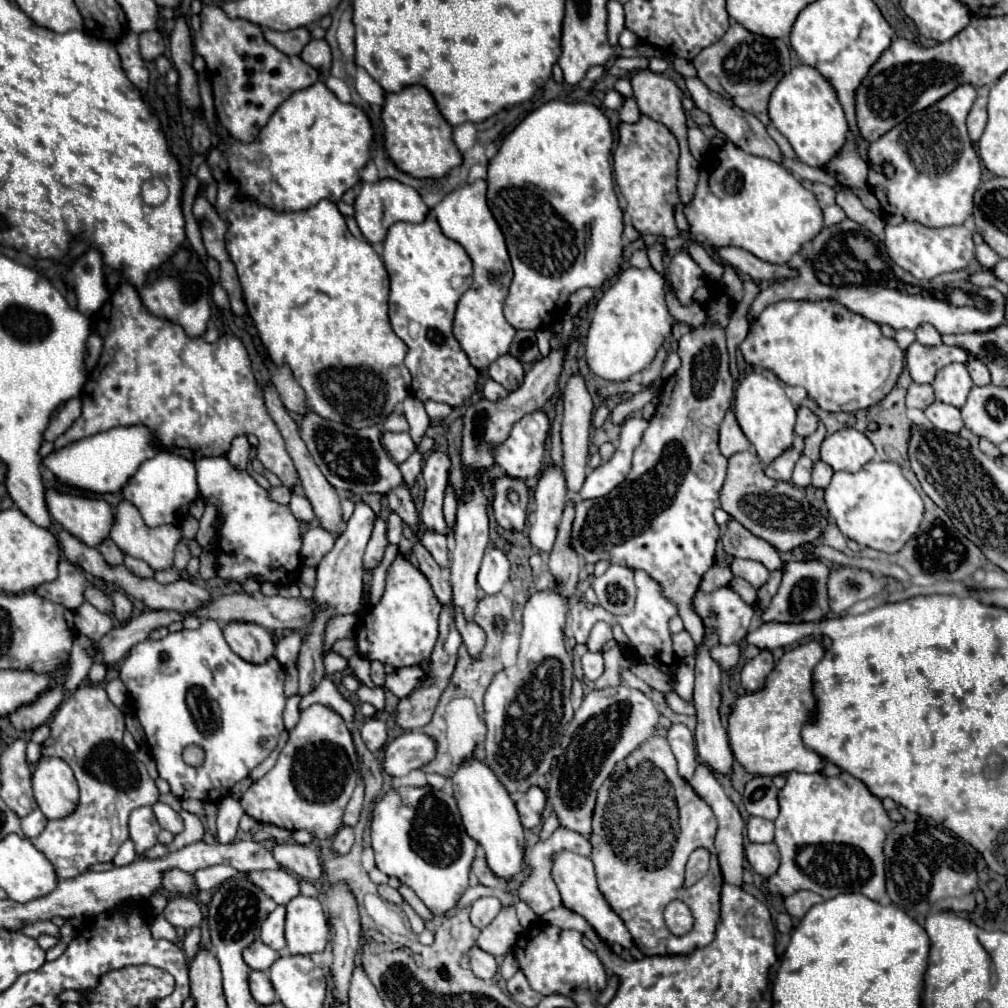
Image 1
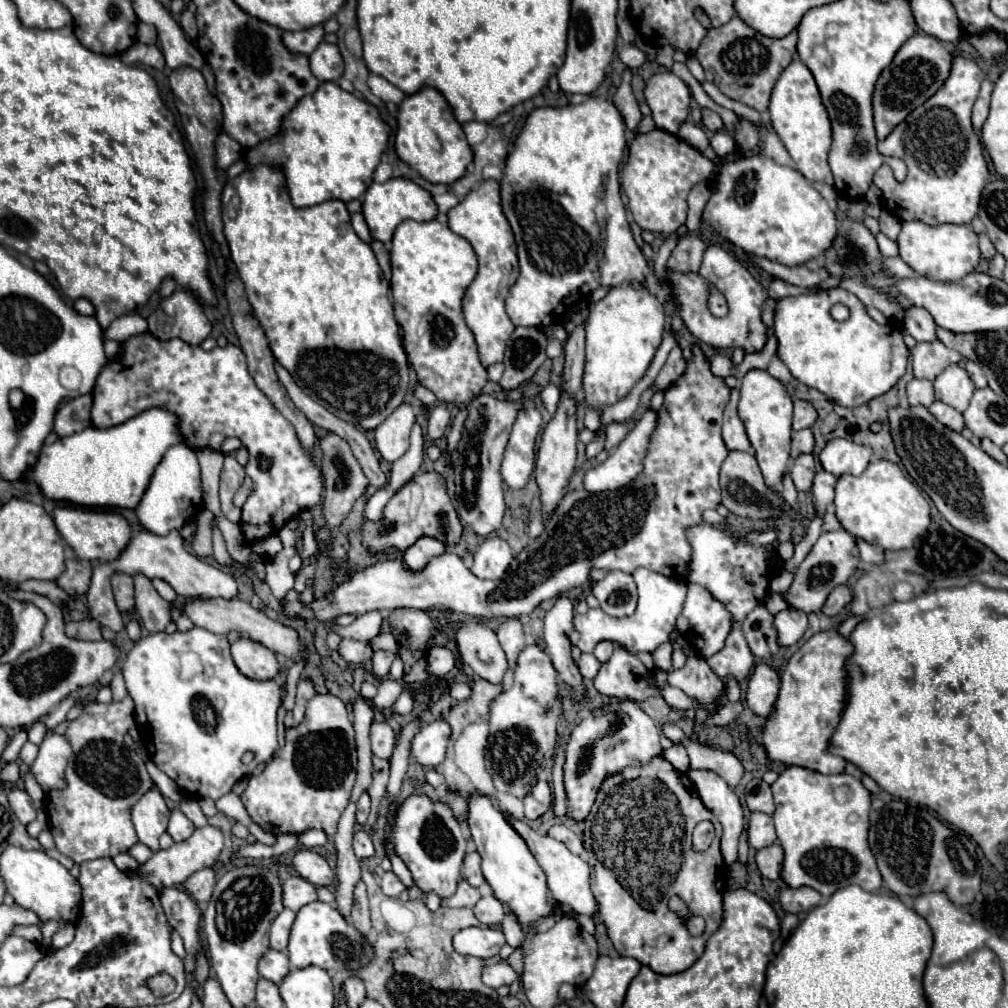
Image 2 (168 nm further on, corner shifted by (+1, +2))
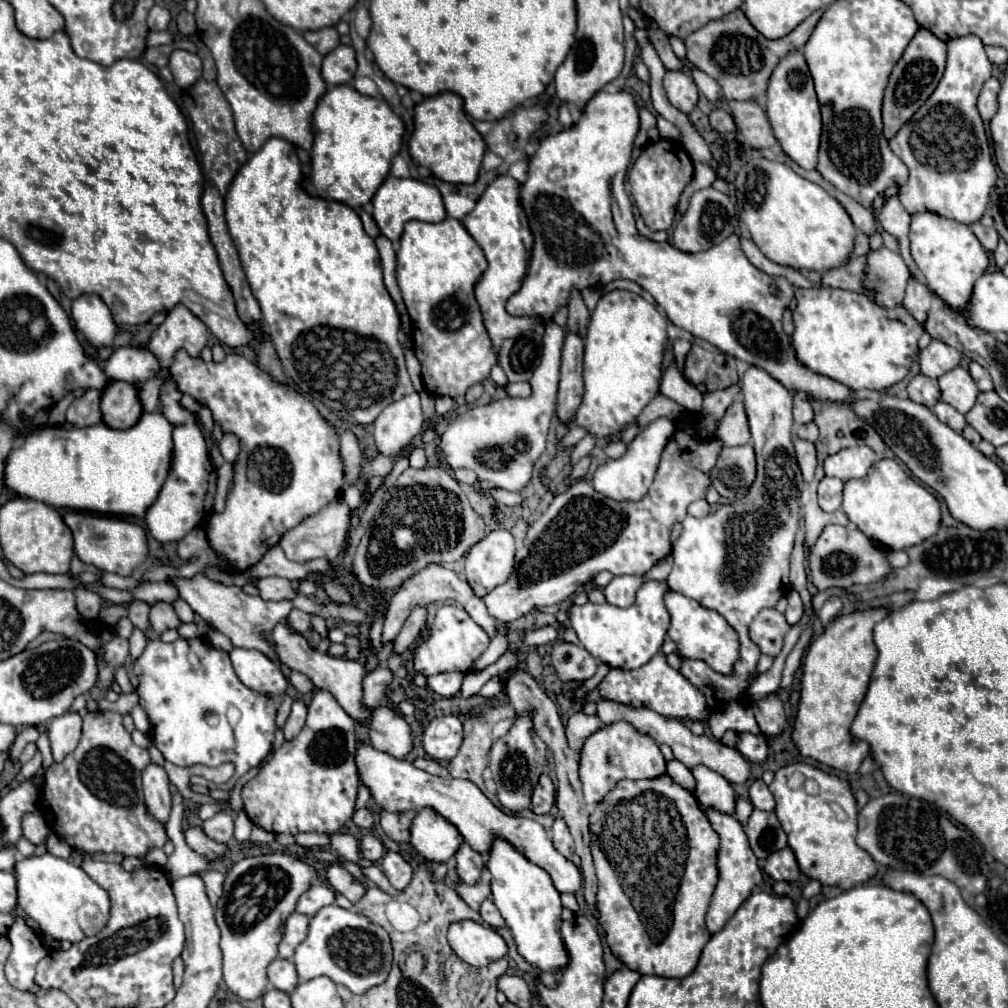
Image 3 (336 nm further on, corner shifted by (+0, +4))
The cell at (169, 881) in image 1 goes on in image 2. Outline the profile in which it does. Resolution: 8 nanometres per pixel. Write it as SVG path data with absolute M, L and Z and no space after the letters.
M200 869L192 877L186 879L184 887L186 891L200 903L208 903L208 897L212 897L212 889L216 885L216 871L214 869Z

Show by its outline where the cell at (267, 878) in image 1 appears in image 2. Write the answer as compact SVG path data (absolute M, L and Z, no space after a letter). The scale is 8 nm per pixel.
M298 875L286 877L282 889L284 889L284 907L292 909L294 913L312 901L318 901L316 887Z

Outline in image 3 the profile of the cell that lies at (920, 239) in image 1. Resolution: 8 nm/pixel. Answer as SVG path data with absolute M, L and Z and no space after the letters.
M917 213L911 219L909 241L911 255L921 273L925 275L927 287L951 307L965 307L973 283L979 279L979 275L985 273L989 265L987 253L981 247L975 233L971 231L971 227L951 219L941 219L939 215L933 213Z

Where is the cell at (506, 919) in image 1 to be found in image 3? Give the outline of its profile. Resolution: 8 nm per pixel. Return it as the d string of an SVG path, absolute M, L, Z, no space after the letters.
M475 921L453 923L449 927L449 945L461 961L473 967L489 965L507 955L505 939L495 929L483 927Z

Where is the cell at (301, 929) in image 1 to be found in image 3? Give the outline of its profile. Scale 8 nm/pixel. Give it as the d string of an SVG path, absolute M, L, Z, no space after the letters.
M327 905L311 917L307 937L301 945L297 945L293 963L301 981L327 975L335 983L345 985L349 991L361 993L387 979L391 969L391 943L387 931L371 923L367 917L337 905Z

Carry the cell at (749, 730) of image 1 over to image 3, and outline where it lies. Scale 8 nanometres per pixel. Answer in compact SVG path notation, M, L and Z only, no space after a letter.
M867 609L837 617L807 647L807 653L803 657L801 695L791 735L791 741L795 743L799 755L811 757L837 771L855 773L863 757L869 753L867 743L851 743L849 727L865 697L877 659L877 647L873 643L871 631L875 623L881 621L887 613L887 609Z

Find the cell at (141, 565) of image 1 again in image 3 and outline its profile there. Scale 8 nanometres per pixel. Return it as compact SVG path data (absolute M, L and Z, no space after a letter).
M155 601L155 603L151 605L151 611L149 611L149 623L151 623L153 631L161 635L165 629L177 629L181 621L179 621L177 613L173 611L171 603Z

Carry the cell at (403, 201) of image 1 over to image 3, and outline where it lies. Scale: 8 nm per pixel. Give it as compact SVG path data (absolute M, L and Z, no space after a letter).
M387 177L381 187L377 189L375 197L373 197L373 219L379 227L379 231L391 239L391 241L399 241L401 231L405 227L407 221L417 219L417 221L427 221L427 223L439 223L445 219L445 207L443 207L443 199L441 193L417 179L397 179L397 177Z

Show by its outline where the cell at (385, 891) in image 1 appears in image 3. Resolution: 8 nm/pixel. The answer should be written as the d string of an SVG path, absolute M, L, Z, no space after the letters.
M387 853L381 861L381 871L395 889L405 889L413 877L411 865L399 853Z

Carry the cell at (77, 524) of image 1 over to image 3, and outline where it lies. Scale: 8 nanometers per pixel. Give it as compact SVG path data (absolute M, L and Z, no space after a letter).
M67 511L63 515L65 525L73 533L75 541L75 553L83 563L95 565L101 571L117 573L117 575L131 575L133 569L145 561L147 557L147 541L145 541L145 531L143 527L117 519L117 517L105 517L105 515L93 515L93 513L83 513L83 511Z

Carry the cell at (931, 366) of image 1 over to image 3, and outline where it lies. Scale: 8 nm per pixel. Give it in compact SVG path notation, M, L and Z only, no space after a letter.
M933 339L925 349L919 351L921 373L931 379L937 379L943 373L951 371L953 367L959 365L959 361L961 361L961 353L937 339Z

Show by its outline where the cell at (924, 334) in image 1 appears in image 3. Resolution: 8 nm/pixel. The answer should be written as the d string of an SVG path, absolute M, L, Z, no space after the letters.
M913 277L907 283L907 291L905 291L905 301L903 307L909 311L909 315L925 327L925 319L927 313L931 311L931 303L933 303L933 293L927 289L927 285L917 283Z

